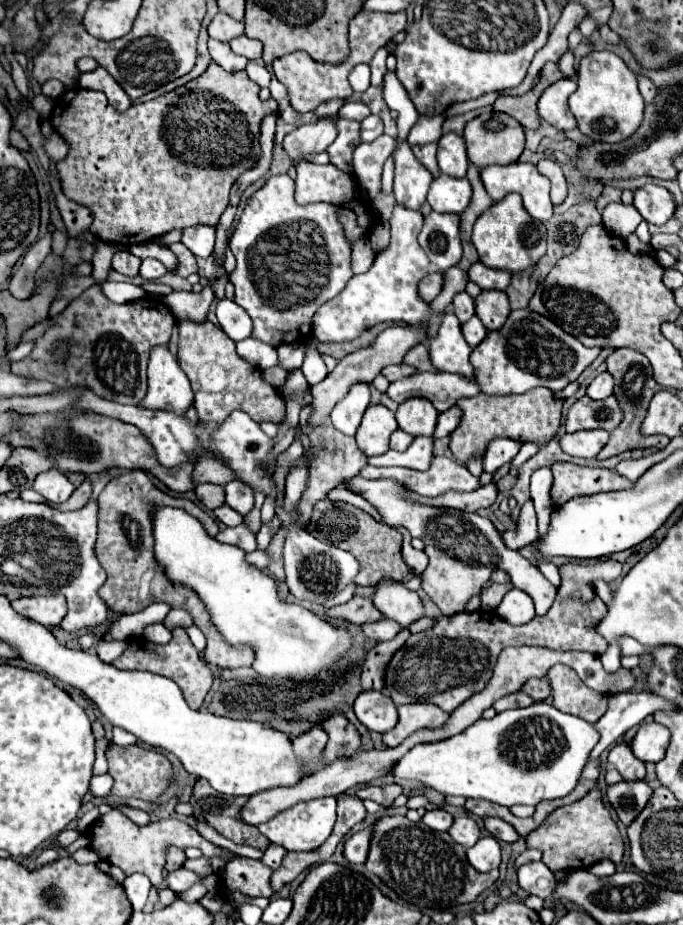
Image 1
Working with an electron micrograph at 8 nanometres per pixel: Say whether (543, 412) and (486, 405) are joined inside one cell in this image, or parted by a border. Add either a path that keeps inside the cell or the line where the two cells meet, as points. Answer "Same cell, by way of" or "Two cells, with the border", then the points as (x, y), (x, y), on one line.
Same cell, by way of (543, 408)

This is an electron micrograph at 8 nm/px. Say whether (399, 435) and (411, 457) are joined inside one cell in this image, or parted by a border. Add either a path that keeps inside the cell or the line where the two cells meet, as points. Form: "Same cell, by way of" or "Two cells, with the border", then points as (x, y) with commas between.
Two cells, with the border (389, 449), (404, 451), (406, 450), (406, 448), (410, 447), (410, 444), (414, 441), (415, 437)

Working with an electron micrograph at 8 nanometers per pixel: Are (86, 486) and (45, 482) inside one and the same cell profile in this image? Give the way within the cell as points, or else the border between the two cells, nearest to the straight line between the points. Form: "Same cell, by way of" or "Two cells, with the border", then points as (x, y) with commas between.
Two cells, with the border (49, 503), (54, 503), (58, 505), (67, 502), (70, 499), (70, 496), (72, 496), (72, 494), (74, 493), (75, 488)

